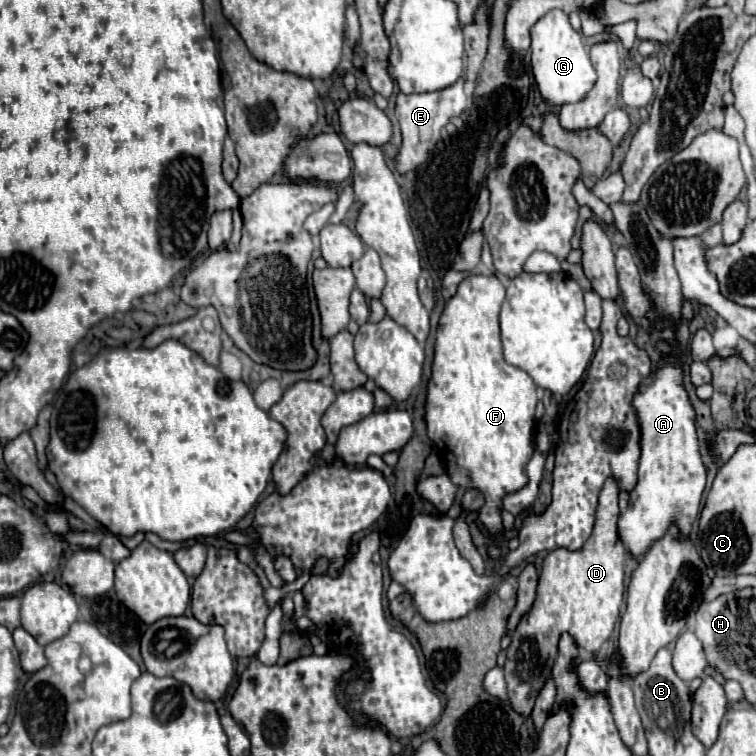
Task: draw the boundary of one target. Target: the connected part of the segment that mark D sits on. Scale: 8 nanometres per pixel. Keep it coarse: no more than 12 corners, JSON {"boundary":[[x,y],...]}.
{"boundary":[[620,486],[600,492],[590,540],[544,558],[512,632],[506,682],[530,716],[558,636],[598,652],[624,602]]}

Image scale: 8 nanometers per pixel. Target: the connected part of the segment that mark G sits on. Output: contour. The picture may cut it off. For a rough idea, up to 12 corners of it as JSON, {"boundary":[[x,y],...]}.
{"boundary":[[564,10],[532,30],[532,72],[550,104],[578,102],[596,82]]}

